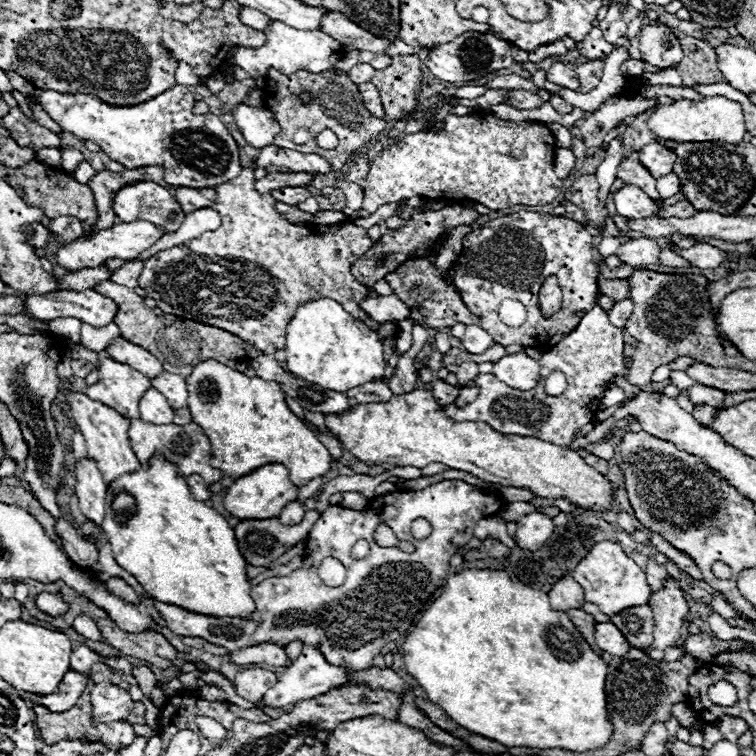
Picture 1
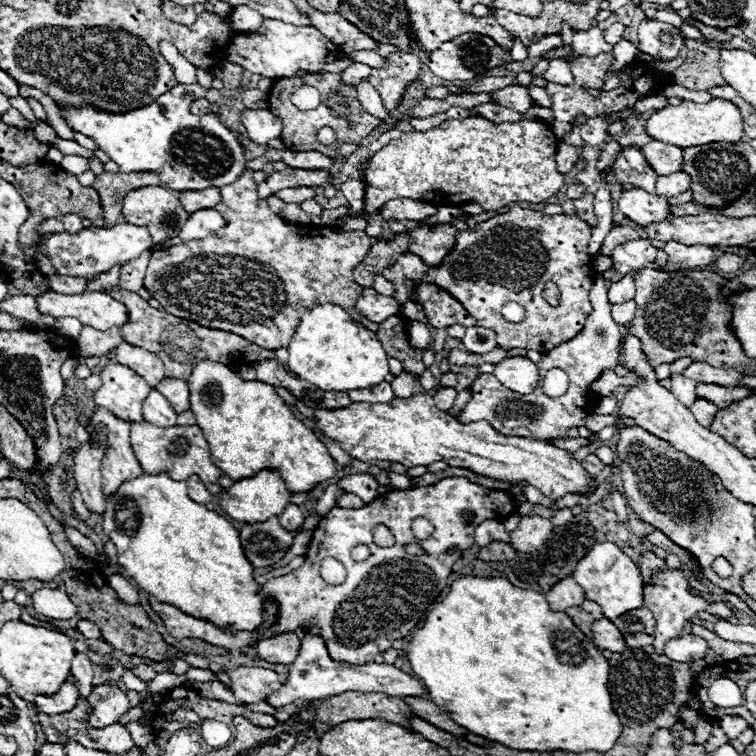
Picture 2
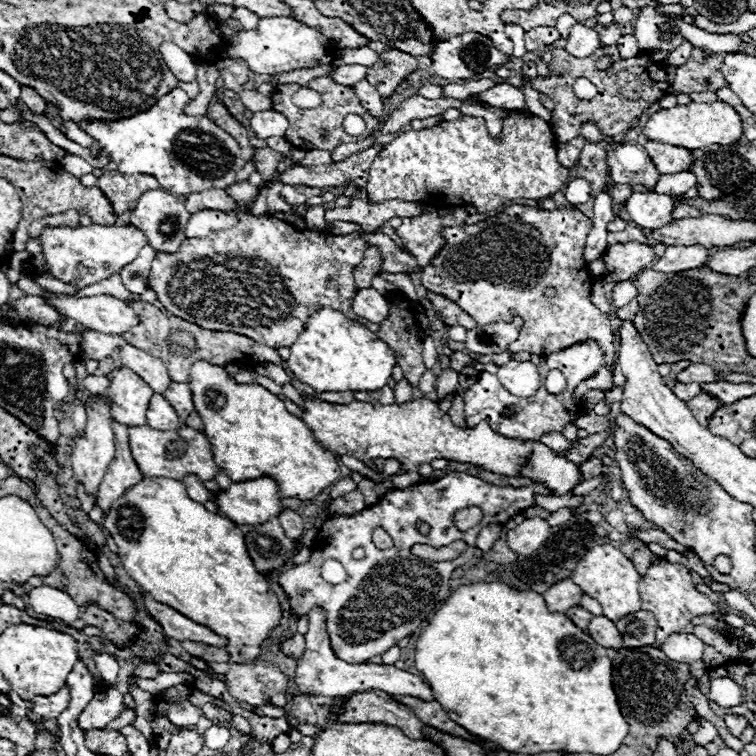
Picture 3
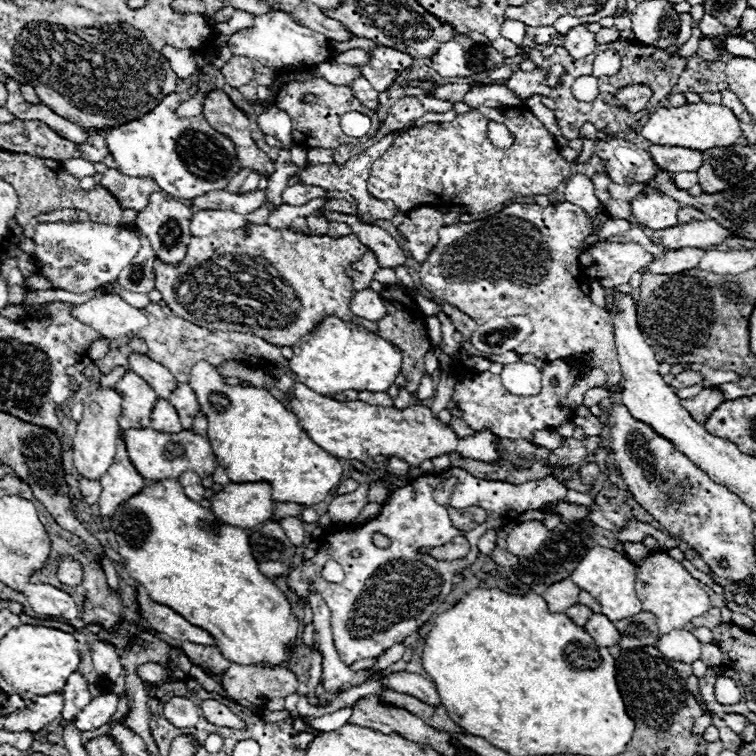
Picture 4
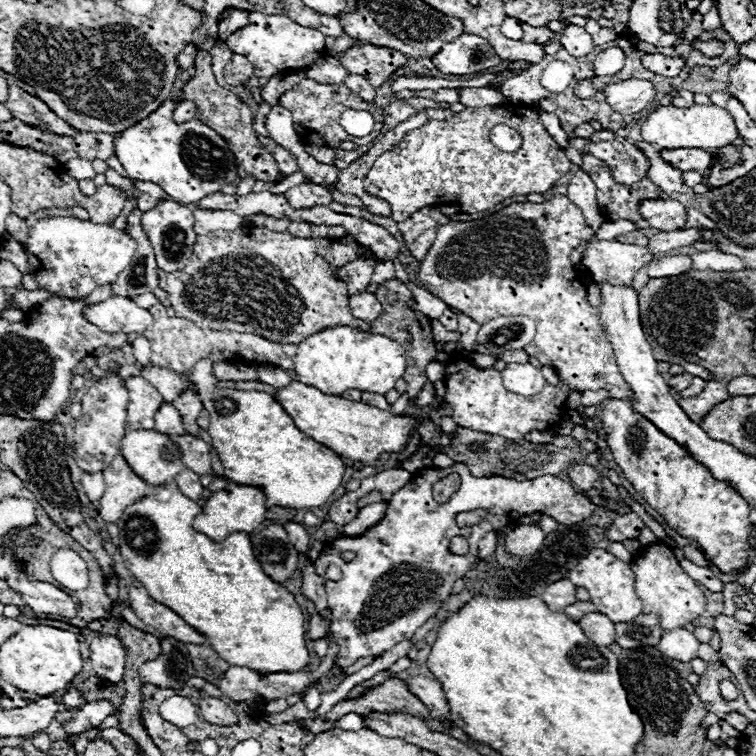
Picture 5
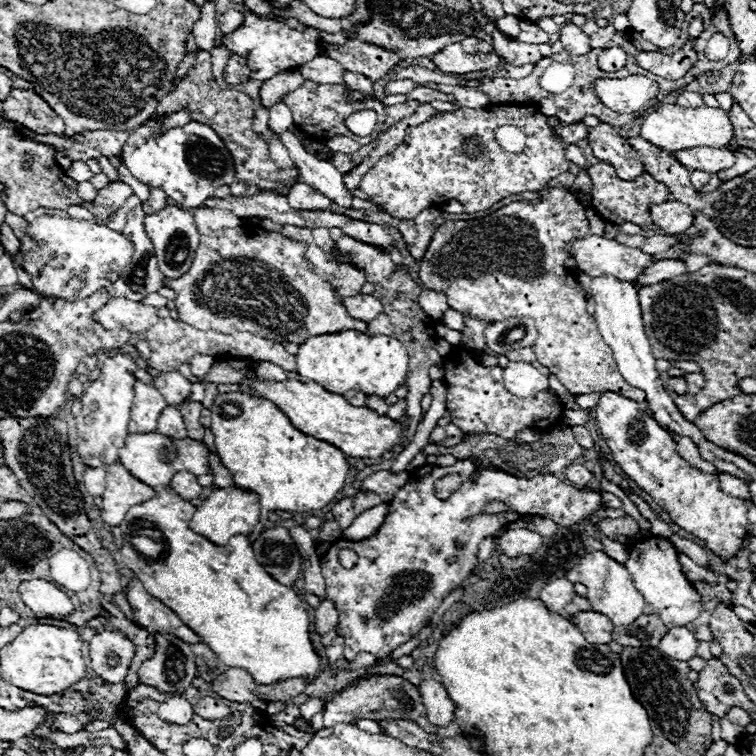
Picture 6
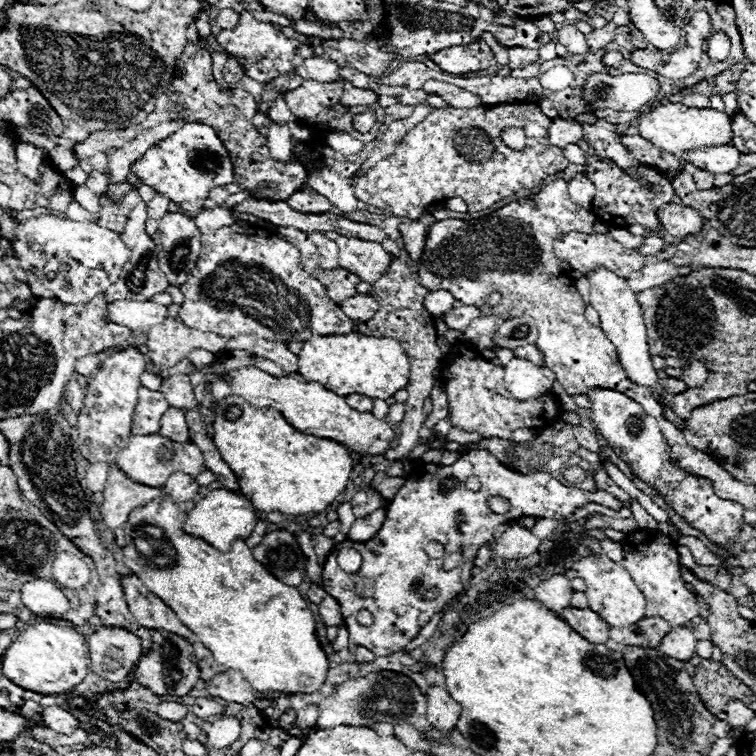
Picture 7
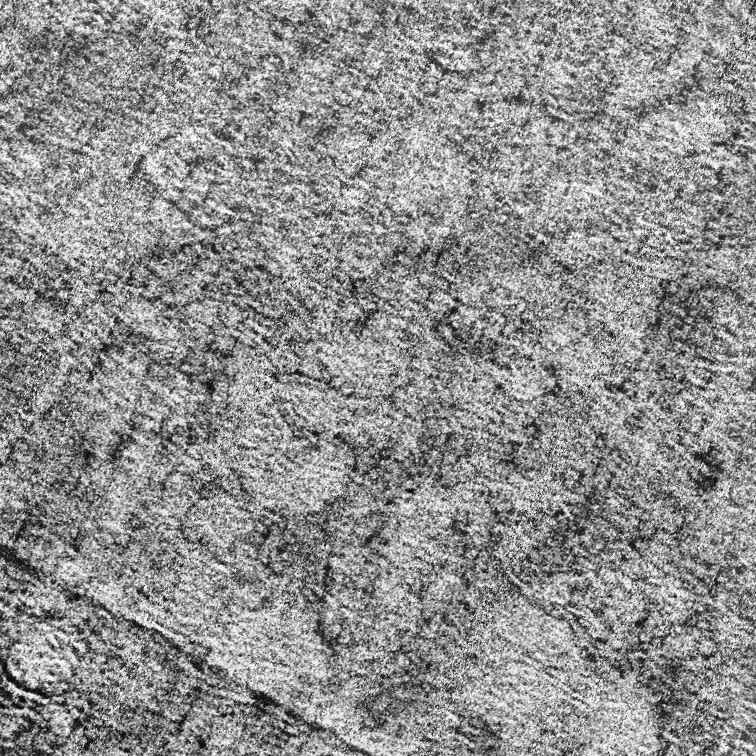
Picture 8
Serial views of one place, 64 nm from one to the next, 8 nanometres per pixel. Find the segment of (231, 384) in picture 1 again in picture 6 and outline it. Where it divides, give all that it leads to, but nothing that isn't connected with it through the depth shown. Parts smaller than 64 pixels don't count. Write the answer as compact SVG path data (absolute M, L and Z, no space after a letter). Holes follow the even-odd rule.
M194 356L190 362L190 368L192 368L194 376L206 376L210 372L212 364L214 364L212 356ZM224 392L214 396L214 404L208 410L212 414L210 430L214 434L220 462L232 472L238 488L252 490L262 500L260 522L248 535L251 543L263 531L270 510L320 510L330 504L336 492L344 486L348 474L346 456L332 444L296 430L288 416L270 400L246 392Z

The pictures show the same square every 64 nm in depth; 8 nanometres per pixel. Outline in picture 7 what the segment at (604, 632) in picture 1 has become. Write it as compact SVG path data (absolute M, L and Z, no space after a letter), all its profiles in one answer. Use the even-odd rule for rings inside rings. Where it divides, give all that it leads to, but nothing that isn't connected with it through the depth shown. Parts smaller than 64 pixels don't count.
M564 608L562 618L578 634L582 634L586 640L590 640L594 644L608 642L608 630L610 630L608 622L600 614L592 612L590 608L584 608L584 610L580 610L580 608Z

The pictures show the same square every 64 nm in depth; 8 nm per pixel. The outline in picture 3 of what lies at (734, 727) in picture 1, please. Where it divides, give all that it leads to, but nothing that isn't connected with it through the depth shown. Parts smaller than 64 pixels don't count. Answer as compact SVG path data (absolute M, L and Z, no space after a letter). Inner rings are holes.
M732 714L724 716L724 722L726 722L728 730L730 730L734 736L740 736L740 734L744 732L744 728L748 726L748 722L746 722L744 718L740 718L740 716L732 716Z

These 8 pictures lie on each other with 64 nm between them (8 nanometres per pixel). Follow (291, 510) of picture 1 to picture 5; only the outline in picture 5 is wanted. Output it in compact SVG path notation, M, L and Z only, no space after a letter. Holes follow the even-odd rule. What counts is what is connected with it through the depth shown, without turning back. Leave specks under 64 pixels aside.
M288 522L288 524L284 524L284 530L288 532L288 538L290 538L290 542L294 544L294 548L296 548L298 552L308 552L310 536L308 536L308 532L306 532L306 528L304 528L302 524L298 524L298 522Z

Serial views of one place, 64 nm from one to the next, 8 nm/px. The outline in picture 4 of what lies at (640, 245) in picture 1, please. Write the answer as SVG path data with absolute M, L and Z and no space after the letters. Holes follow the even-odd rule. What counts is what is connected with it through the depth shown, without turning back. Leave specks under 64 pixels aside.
M606 242L594 246L592 260L598 266L598 282L604 288L614 288L630 282L634 272L646 270L654 256L634 242Z

